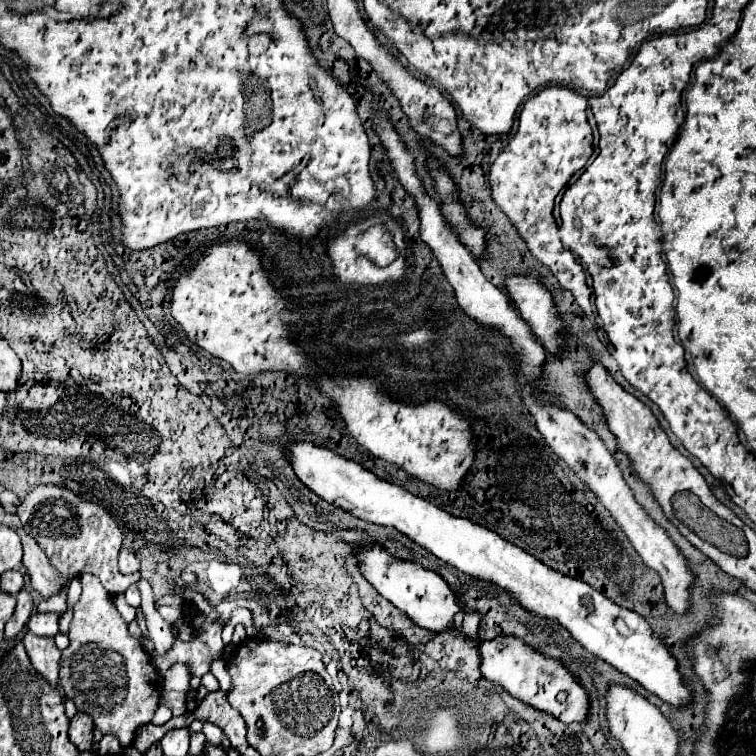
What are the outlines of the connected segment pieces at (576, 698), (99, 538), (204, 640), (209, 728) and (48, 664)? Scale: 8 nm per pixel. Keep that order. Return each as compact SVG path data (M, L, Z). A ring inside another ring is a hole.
M499 635L479 645L481 673L523 703L557 717L563 723L583 723L589 715L589 693L563 661L537 653L513 635Z
M37 485L21 501L17 515L27 535L37 541L51 565L67 579L81 573L93 573L113 595L123 593L131 583L139 581L139 577L129 577L119 571L117 557L123 545L123 533L111 513L99 503L87 501L59 485Z
M205 619L201 633L195 633L195 637L183 645L173 645L167 657L153 657L153 663L189 663L193 675L203 677L209 673L213 661L225 659L221 629L219 623Z
M203 721L203 733L205 733L205 737L207 737L209 743L221 745L221 741L223 741L223 731L221 731L221 727L217 727L217 725L209 723L209 721Z
M27 631L23 635L23 645L27 649L27 655L29 655L33 667L51 685L57 685L57 681L59 681L59 659L61 659L61 651L57 649L53 637L39 637L39 635Z

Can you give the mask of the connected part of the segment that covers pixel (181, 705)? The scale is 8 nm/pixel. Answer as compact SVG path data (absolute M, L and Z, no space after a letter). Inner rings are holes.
M163 691L161 693L161 703L165 703L171 711L173 716L180 716L186 713L186 695L179 693L179 691Z

